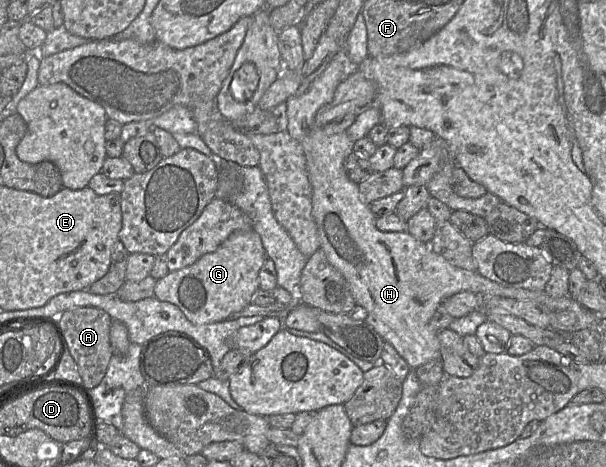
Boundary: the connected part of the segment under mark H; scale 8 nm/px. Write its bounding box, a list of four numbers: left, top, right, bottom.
[286,48,584,369]

